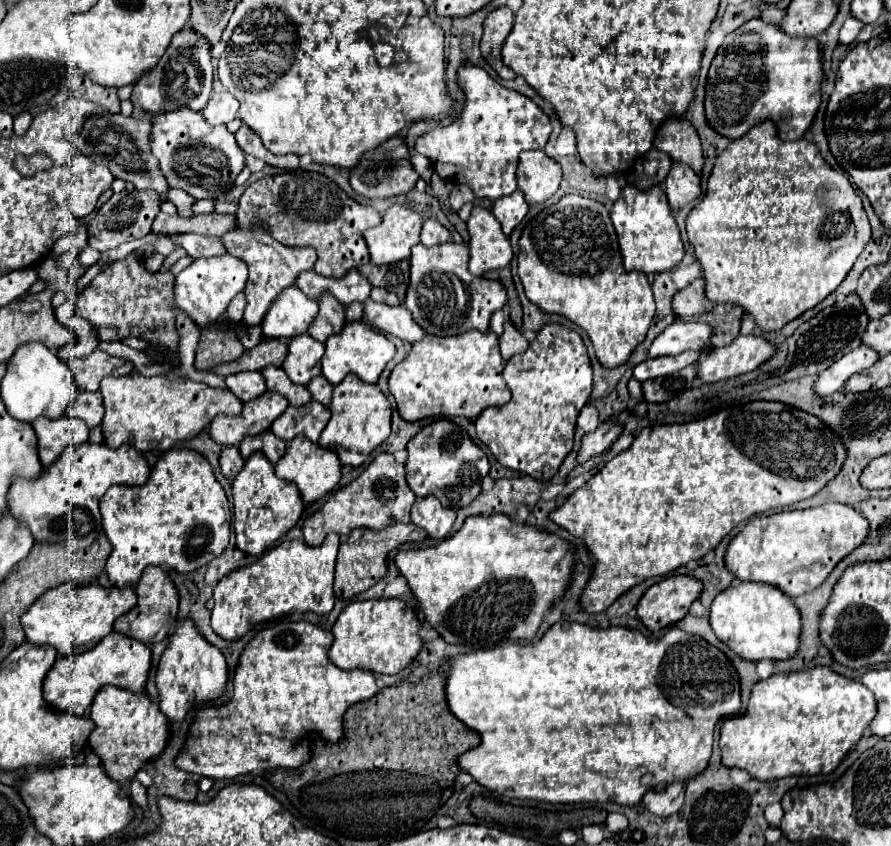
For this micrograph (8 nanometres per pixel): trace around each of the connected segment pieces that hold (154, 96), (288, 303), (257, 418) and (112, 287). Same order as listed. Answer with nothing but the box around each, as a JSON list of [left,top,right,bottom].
[[131,28,213,114],[261,286,317,338],[209,390,289,446],[77,254,179,350]]

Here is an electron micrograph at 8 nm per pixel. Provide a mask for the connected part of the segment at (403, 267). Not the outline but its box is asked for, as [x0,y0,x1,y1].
[359,260,409,302]

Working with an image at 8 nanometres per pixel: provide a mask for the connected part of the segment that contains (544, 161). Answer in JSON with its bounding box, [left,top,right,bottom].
[517,150,561,204]

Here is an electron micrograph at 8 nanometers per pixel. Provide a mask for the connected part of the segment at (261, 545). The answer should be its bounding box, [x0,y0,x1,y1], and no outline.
[232,452,303,554]

